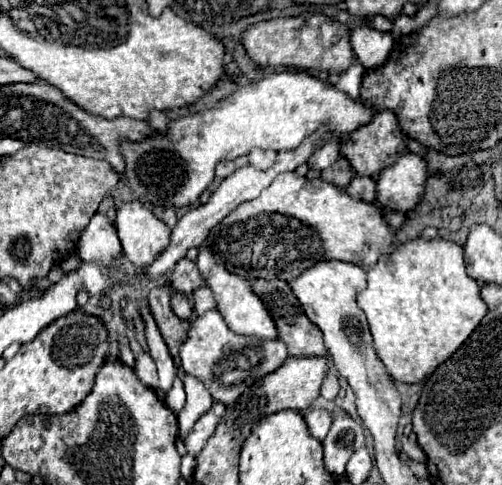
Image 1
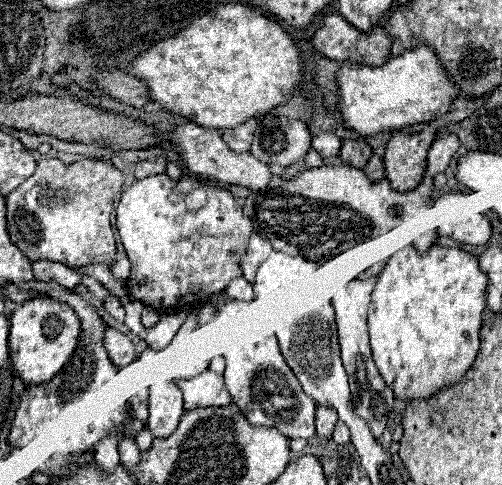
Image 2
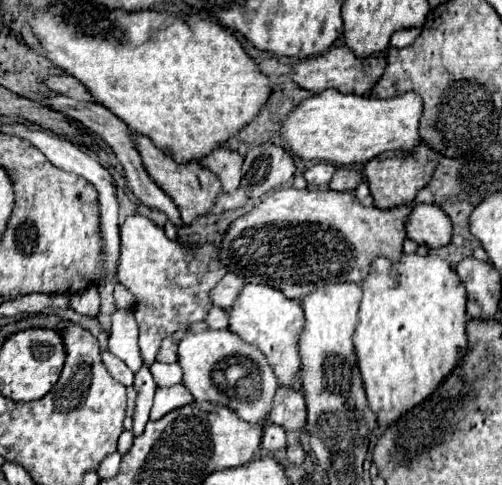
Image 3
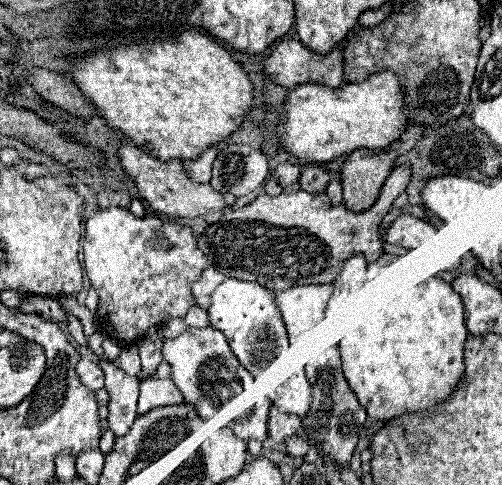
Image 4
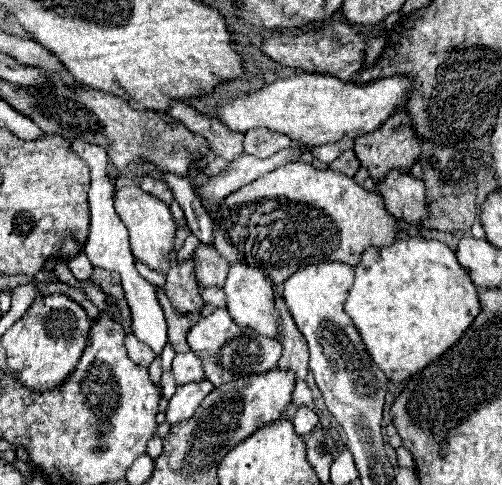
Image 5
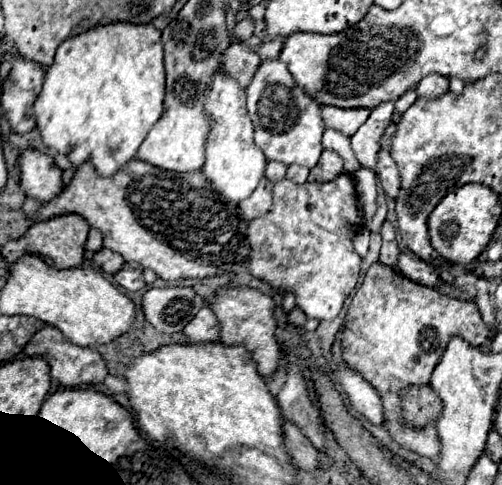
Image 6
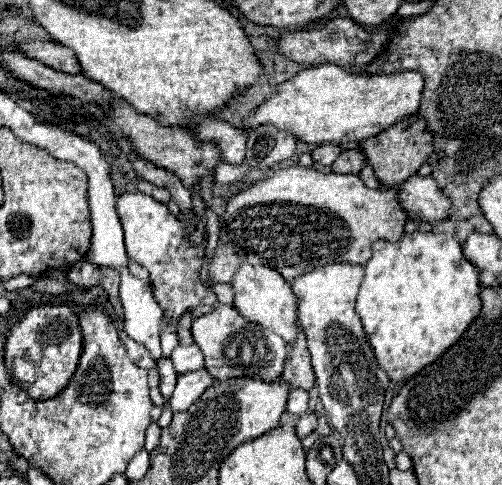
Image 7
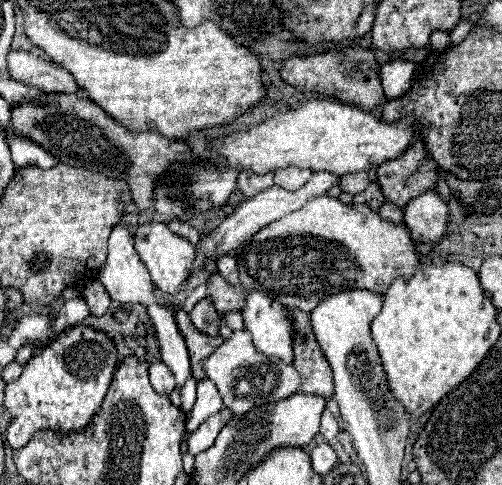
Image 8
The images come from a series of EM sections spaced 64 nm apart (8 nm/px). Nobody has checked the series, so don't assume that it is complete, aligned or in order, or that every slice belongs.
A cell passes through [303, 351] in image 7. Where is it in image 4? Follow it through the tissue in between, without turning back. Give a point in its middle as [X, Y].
[282, 426]

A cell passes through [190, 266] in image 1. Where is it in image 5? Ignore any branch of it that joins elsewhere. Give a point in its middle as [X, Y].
[210, 269]

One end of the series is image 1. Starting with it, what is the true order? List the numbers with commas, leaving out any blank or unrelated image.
1, 8, 5, 7, 3, 6, 4, 2

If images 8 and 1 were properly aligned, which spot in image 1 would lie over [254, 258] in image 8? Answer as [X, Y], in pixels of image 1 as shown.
[229, 240]

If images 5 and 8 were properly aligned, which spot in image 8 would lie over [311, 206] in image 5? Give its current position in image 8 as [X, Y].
[338, 242]

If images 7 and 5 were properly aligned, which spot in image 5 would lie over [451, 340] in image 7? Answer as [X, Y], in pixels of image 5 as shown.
[453, 345]

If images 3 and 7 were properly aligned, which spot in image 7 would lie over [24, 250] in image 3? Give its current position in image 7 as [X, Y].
[21, 234]

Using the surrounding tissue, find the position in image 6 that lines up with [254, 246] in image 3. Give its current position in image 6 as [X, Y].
[221, 245]

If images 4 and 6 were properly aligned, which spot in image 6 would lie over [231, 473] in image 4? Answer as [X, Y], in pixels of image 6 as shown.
[312, 30]

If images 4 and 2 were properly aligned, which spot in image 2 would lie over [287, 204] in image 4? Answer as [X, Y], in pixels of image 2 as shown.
[326, 178]

